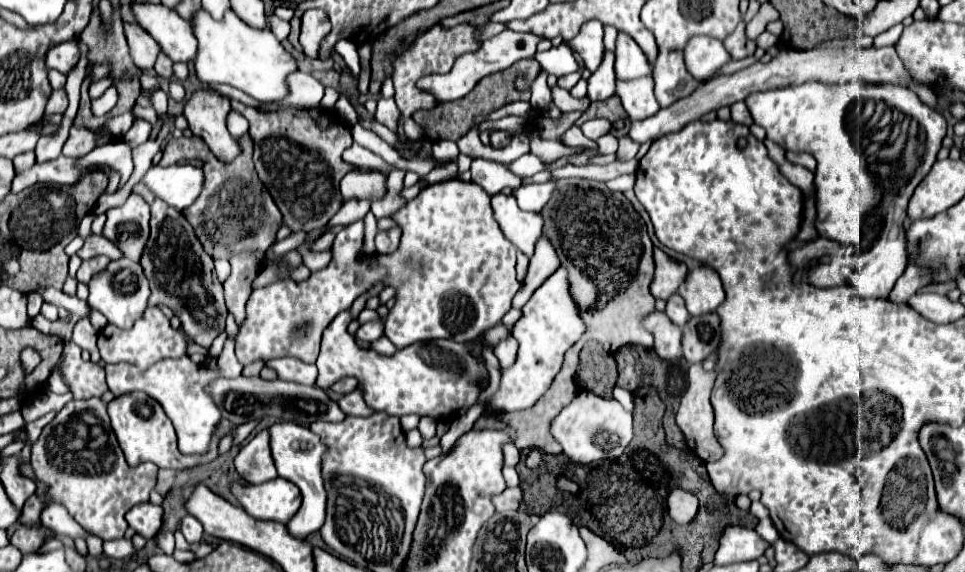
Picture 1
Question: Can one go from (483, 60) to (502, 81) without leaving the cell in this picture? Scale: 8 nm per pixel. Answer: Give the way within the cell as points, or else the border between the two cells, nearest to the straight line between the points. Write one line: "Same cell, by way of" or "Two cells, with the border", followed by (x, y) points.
Two cells, with the border (440, 103), (458, 100), (472, 92), (479, 80), (491, 74), (502, 72), (516, 64), (519, 60), (533, 57)

